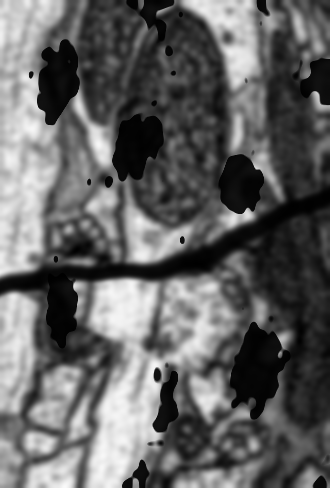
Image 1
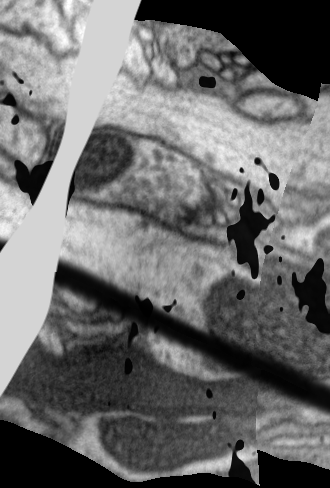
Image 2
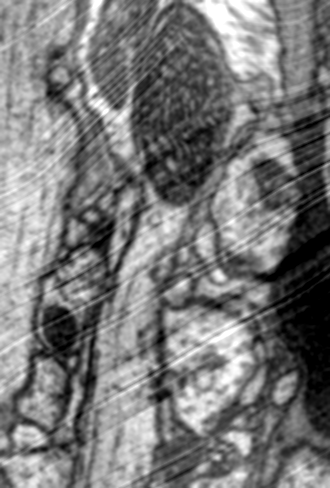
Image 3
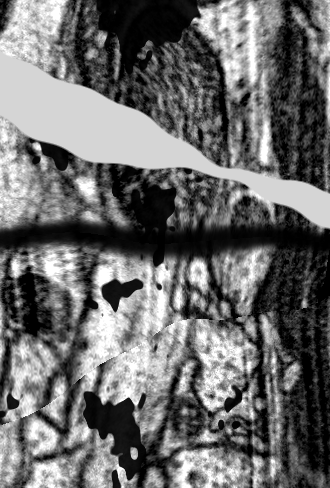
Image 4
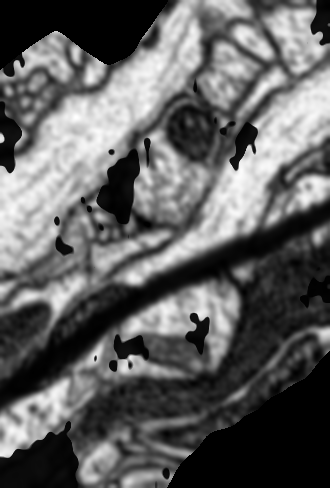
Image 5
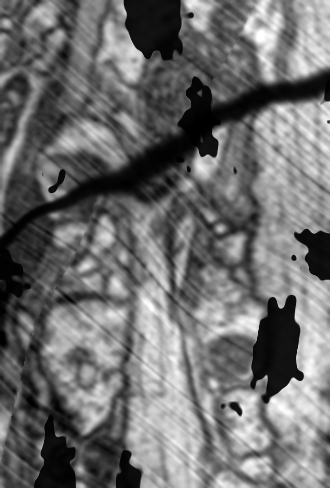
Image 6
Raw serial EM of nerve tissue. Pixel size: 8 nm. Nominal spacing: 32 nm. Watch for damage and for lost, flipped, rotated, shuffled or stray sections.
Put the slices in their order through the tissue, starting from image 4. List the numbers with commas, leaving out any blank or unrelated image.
4, 2, 1, 5, 3, 6

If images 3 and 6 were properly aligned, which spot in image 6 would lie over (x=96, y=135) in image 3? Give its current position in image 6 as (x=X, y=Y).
(x=233, y=145)

